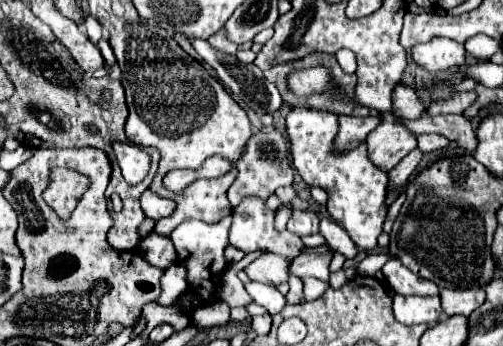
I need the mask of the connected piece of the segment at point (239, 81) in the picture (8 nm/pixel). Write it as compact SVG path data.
M191 37L189 41L191 41L193 49L199 53L199 57L201 57L205 63L209 63L209 65L217 71L217 75L219 75L223 87L225 87L237 101L245 101L257 115L275 113L275 111L281 107L281 95L279 95L277 87L265 79L265 75L263 75L263 71L261 71L259 67L255 67L253 63L251 63L251 65L245 65L245 63L237 61L235 55L229 55L229 53L223 53L223 51L213 49L213 47L209 45L209 41L205 41L205 39L193 39L193 37Z

